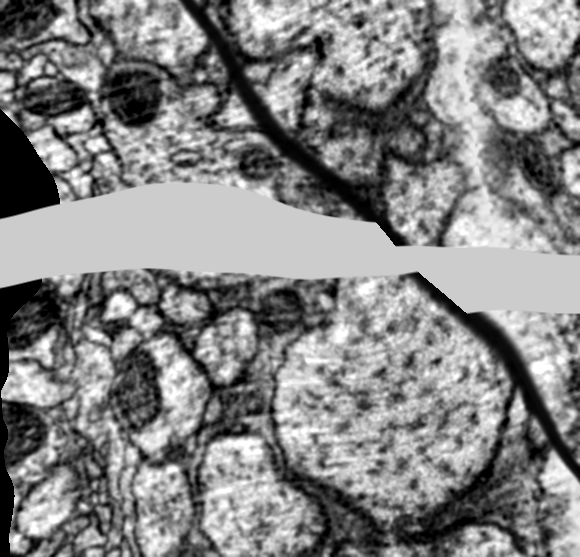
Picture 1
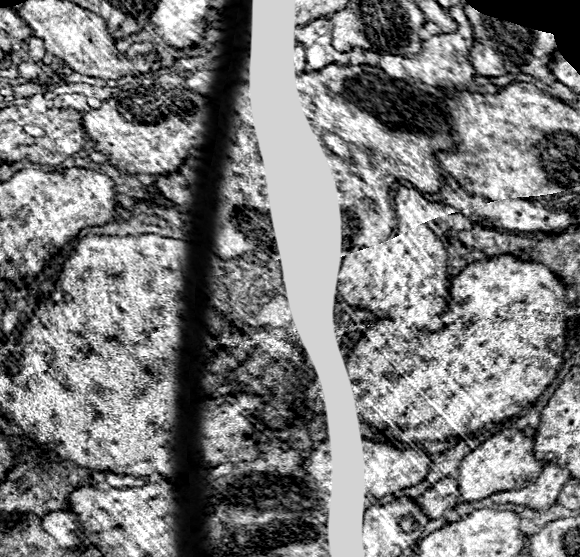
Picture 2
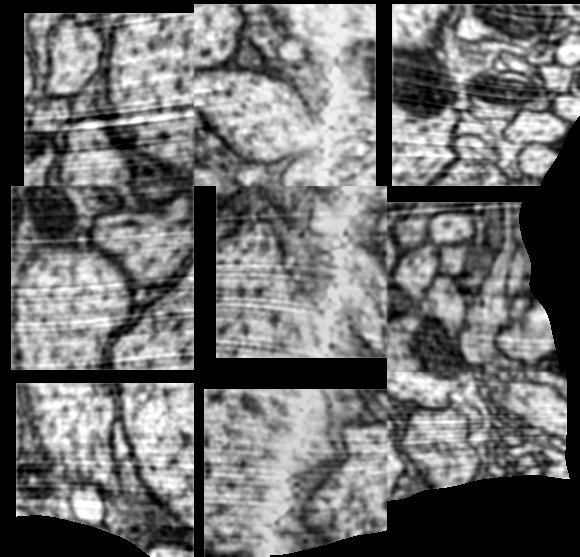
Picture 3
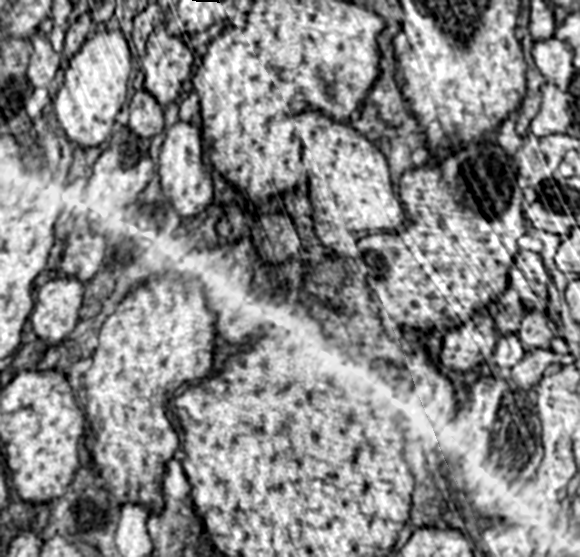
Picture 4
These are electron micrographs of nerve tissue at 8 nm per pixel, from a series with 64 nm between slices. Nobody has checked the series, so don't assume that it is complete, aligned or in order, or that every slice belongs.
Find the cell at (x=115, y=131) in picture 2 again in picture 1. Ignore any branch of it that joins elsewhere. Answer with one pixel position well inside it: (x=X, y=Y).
(x=160, y=397)

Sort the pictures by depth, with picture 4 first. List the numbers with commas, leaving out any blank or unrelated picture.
4, 1, 3, 2

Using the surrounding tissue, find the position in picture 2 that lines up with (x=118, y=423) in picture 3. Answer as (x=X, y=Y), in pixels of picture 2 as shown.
(x=146, y=480)

